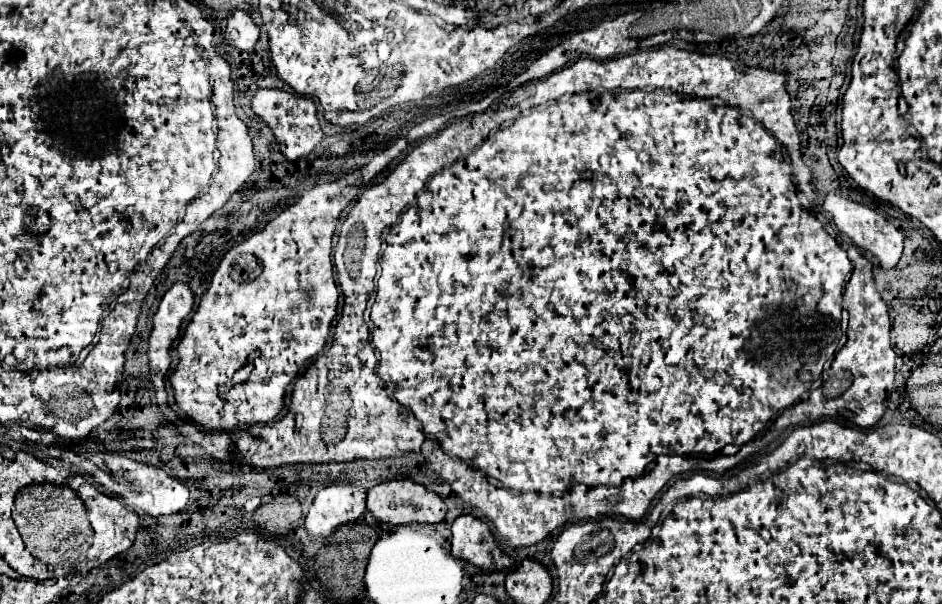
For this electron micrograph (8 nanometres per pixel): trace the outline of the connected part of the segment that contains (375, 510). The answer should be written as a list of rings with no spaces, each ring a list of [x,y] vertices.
[[[390,480],[390,482],[380,482],[374,488],[368,490],[368,510],[372,516],[376,516],[380,522],[386,524],[410,524],[410,522],[426,522],[426,524],[438,524],[446,516],[446,504],[444,500],[436,494],[426,490],[422,484],[414,480]]]

